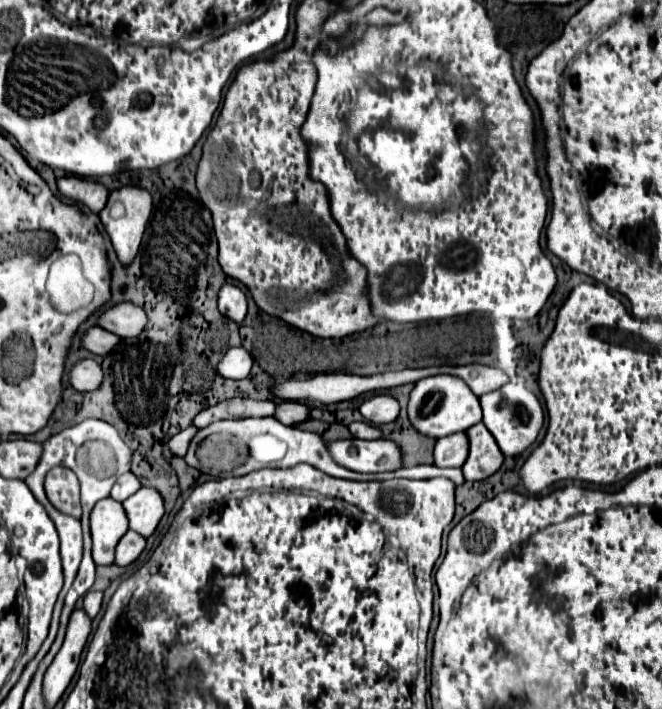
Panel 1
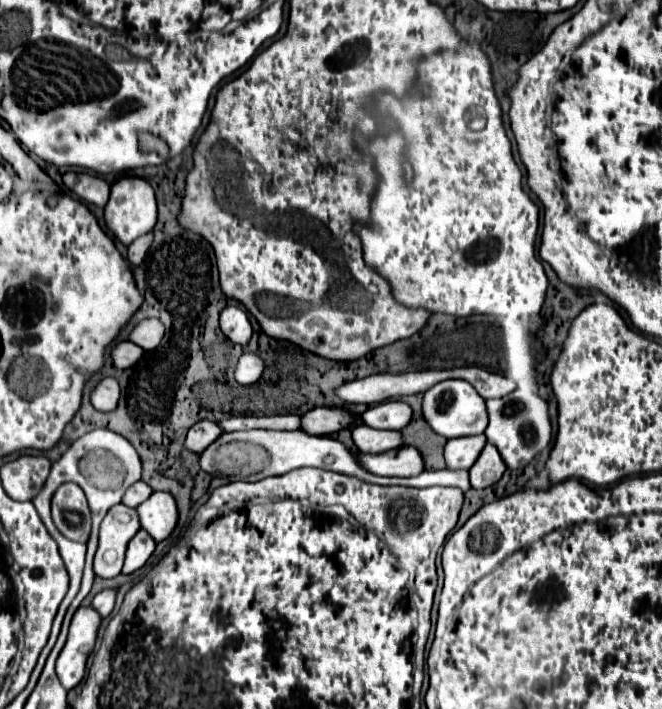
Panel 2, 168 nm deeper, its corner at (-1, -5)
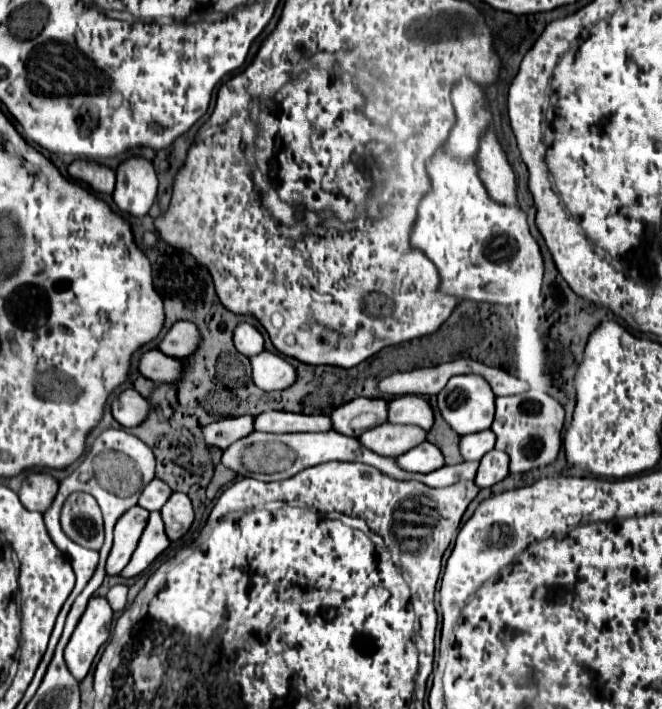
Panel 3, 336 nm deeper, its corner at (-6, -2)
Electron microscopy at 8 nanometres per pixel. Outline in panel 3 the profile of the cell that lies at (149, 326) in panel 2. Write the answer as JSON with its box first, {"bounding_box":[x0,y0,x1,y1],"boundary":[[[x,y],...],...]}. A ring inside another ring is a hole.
{"bounding_box":[158,321,198,359],"boundary":[[[176,321],[164,339],[158,343],[158,349],[168,357],[182,359],[198,345],[198,329],[190,321]]]}

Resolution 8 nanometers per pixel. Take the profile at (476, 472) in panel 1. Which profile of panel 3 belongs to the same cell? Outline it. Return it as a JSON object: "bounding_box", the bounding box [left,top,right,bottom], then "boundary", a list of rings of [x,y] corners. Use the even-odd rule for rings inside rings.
{"bounding_box":[474,449,508,487],"boundary":[[[492,449],[480,461],[480,467],[478,467],[474,483],[478,487],[492,487],[494,483],[502,481],[506,475],[508,475],[508,455],[498,451],[498,449]]]}

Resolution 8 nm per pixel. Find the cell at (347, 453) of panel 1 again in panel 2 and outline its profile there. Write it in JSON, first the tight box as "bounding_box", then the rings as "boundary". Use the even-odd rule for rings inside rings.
{"bounding_box":[359,446,425,476],"boundary":[[[401,446],[383,454],[359,454],[359,462],[377,476],[417,476],[425,470],[421,452],[413,446]]]}

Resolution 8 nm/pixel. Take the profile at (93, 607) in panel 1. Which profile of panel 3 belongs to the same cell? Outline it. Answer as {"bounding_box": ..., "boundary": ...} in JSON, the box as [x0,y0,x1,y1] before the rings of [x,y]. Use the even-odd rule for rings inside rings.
{"bounding_box":[106,585,128,611],"boundary":[[[114,585],[114,587],[108,591],[106,599],[108,599],[108,603],[110,603],[110,607],[112,607],[114,611],[122,611],[124,605],[126,605],[126,595],[128,595],[128,587],[126,587],[126,585]]]}

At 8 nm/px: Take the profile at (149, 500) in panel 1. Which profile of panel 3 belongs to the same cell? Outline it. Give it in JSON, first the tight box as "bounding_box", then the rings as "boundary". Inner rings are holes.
{"bounding_box":[160,493,194,541],"boundary":[[[172,493],[170,499],[164,503],[164,507],[160,509],[160,515],[166,527],[166,535],[172,541],[180,539],[194,521],[192,503],[184,493]]]}

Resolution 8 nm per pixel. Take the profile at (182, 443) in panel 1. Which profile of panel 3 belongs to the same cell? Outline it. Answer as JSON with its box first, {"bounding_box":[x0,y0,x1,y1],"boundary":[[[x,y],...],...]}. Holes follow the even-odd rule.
{"bounding_box":[202,415,254,449],"boundary":[[[250,415],[228,417],[228,419],[214,421],[206,427],[202,427],[204,441],[212,447],[226,449],[230,443],[246,437],[252,431],[252,421],[254,421],[254,417],[250,417]]]}

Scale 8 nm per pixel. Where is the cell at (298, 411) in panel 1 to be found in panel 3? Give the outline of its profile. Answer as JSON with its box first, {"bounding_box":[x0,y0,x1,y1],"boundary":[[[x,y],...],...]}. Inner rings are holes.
{"bounding_box":[330,397,388,437],"boundary":[[[356,397],[356,399],[336,407],[330,413],[330,419],[332,419],[334,431],[338,431],[342,435],[358,437],[362,431],[370,429],[372,425],[384,423],[386,413],[388,413],[388,401]],[[360,419],[362,419],[362,429],[360,429]]]}

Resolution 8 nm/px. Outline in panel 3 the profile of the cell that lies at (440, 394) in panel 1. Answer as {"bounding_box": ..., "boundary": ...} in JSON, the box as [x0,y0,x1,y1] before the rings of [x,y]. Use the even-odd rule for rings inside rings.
{"bounding_box":[438,375,494,435],"boundary":[[[458,375],[448,381],[448,385],[438,393],[438,409],[444,421],[458,433],[470,435],[484,429],[490,429],[494,419],[494,393],[486,379],[480,375]]]}

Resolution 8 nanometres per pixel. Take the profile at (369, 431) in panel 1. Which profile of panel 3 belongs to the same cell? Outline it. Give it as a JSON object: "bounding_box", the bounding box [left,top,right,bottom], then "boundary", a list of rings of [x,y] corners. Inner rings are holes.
{"bounding_box":[358,423,426,457],"boundary":[[[382,423],[372,427],[370,431],[364,431],[358,441],[382,455],[382,457],[398,457],[404,451],[416,447],[426,439],[426,431],[414,425],[392,425],[392,423]]]}

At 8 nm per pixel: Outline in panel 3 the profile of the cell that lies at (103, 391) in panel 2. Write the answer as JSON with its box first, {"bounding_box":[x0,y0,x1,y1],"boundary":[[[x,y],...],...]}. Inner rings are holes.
{"bounding_box":[112,389,146,427],"boundary":[[[124,389],[112,401],[112,417],[122,427],[138,425],[146,417],[146,399],[134,389]]]}

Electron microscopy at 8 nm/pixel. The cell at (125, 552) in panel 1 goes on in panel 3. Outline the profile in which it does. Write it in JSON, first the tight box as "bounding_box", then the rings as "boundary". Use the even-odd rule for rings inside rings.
{"bounding_box":[120,511,170,577],"boundary":[[[152,511],[148,525],[146,525],[146,529],[138,541],[138,547],[136,547],[128,567],[120,575],[122,577],[134,577],[134,575],[142,573],[168,545],[170,545],[170,541],[164,533],[164,523],[160,519],[160,513]]]}

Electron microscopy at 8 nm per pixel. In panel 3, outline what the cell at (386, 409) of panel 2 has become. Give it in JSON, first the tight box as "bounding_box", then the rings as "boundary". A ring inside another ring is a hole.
{"bounding_box":[388,395,434,431],"boundary":[[[402,395],[388,403],[388,421],[402,425],[418,425],[428,431],[434,423],[434,415],[424,397]]]}

